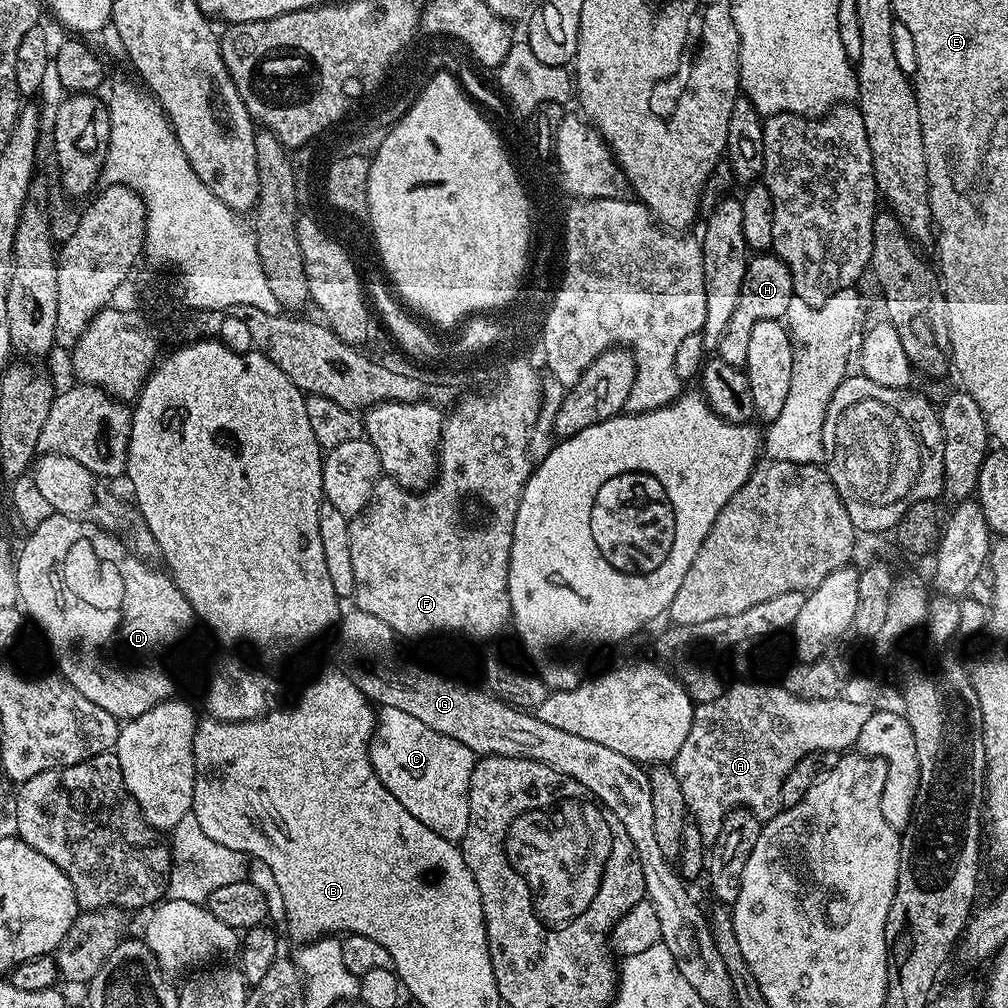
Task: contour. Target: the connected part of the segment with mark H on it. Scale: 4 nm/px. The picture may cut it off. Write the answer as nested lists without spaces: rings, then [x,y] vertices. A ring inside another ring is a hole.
[[[774,254],[753,255],[746,266],[746,278],[742,278],[738,306],[734,306],[734,314],[726,325],[718,345],[719,360],[735,368],[744,368],[746,353],[750,350],[750,334],[754,326],[767,320],[783,321],[789,315],[793,303],[792,279],[786,262],[782,262]]]

